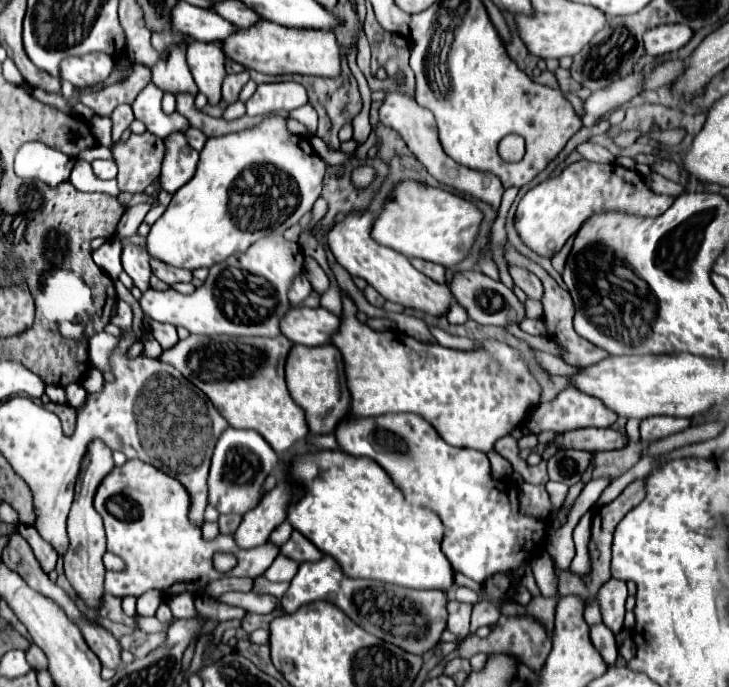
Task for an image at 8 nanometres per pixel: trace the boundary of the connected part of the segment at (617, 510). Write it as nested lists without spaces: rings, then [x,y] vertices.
[[[629,484],[613,502],[601,506],[591,522],[591,542],[589,542],[589,552],[591,552],[591,562],[593,562],[593,570],[587,578],[579,578],[575,574],[571,574],[569,570],[561,570],[559,572],[559,594],[567,596],[567,594],[579,594],[581,598],[591,598],[605,582],[611,580],[611,542],[613,542],[613,532],[615,526],[623,520],[623,516],[635,508],[639,502],[643,500],[643,488],[639,484]]]

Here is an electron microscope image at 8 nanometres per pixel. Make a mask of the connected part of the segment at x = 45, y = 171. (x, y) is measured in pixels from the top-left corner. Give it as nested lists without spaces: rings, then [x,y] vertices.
[[[25,142],[15,156],[15,174],[19,178],[41,180],[51,188],[69,180],[73,166],[75,158],[65,156],[43,142]]]

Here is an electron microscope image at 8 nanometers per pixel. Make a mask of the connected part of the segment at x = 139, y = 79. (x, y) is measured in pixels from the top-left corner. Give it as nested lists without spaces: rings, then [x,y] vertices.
[[[137,64],[133,74],[117,84],[111,84],[107,88],[103,88],[101,92],[95,94],[85,94],[81,98],[81,102],[85,106],[89,106],[91,110],[95,110],[95,114],[99,116],[109,116],[113,112],[115,106],[119,104],[133,104],[133,100],[137,98],[137,94],[151,82],[151,74],[149,68],[143,64]]]

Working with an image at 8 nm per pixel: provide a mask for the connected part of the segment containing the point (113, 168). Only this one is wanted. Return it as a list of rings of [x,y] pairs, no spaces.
[[[93,160],[91,166],[99,180],[111,180],[117,176],[117,164],[111,160]]]

